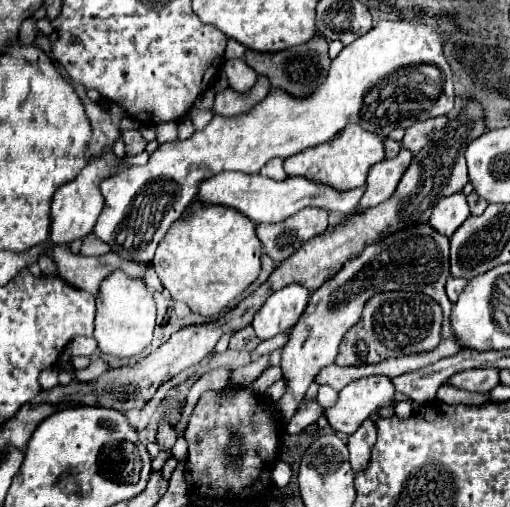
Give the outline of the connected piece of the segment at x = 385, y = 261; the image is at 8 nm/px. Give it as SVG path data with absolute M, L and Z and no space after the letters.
M418 224L384 236L384 240L368 246L360 256L348 260L344 268L324 288L318 288L310 294L308 308L304 316L296 322L296 328L290 332L290 340L282 348L282 370L288 382L286 394L278 402L278 414L286 424L294 416L298 402L302 400L306 388L312 384L320 368L334 362L338 354L338 344L342 336L360 320L364 304L380 292L394 290L422 290L432 296L444 310L444 338L450 336L450 310L452 302L446 296L446 280L450 276L450 240L436 232L430 224Z

